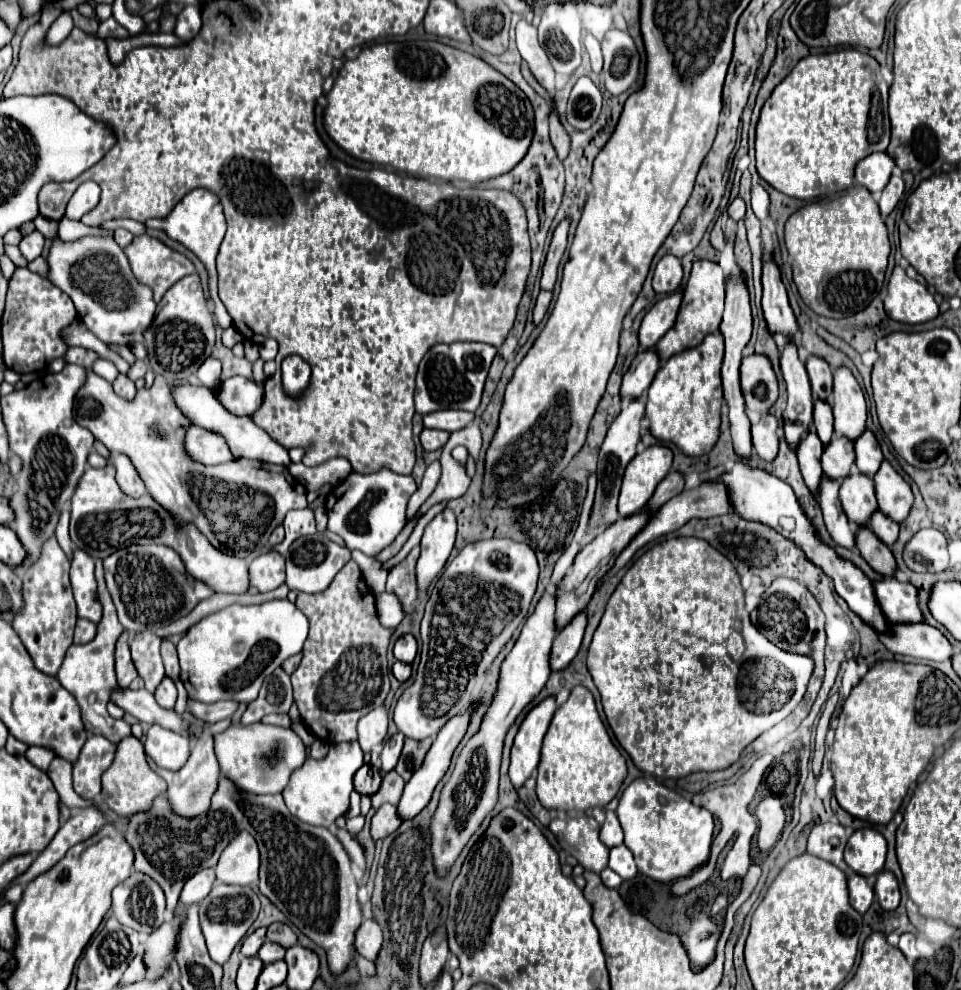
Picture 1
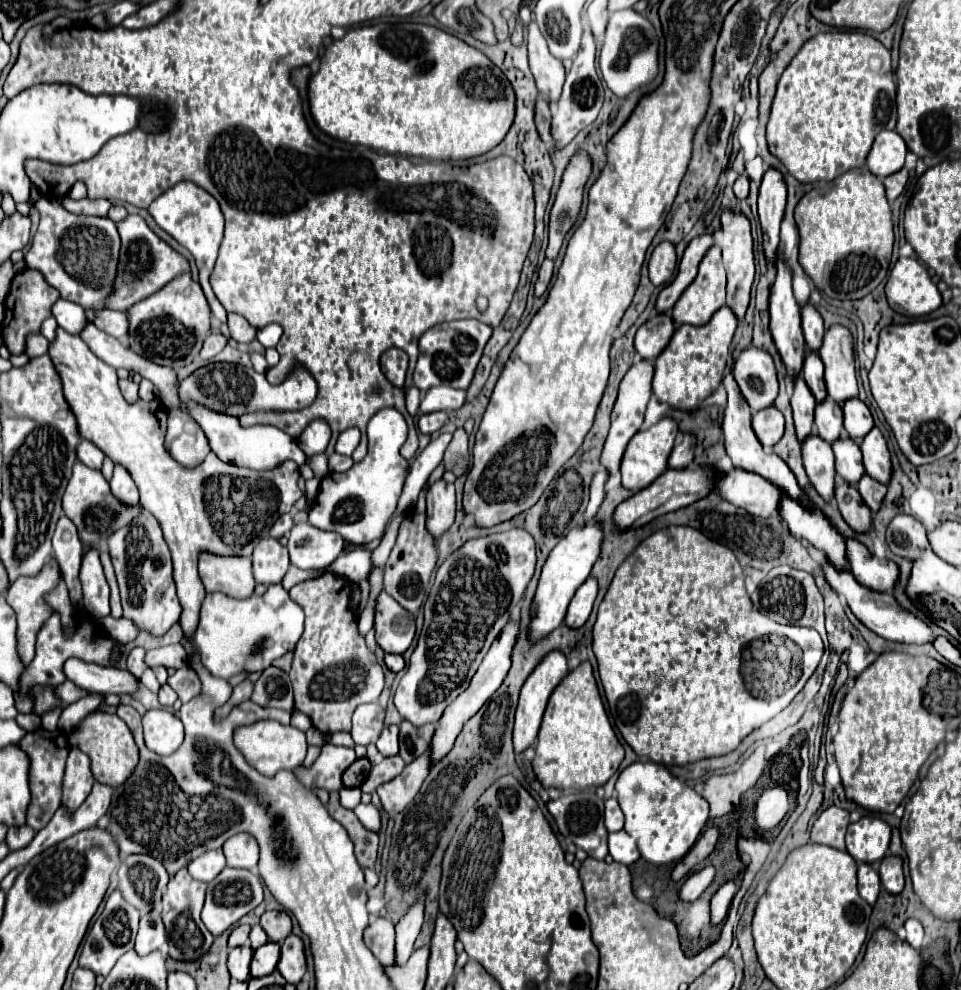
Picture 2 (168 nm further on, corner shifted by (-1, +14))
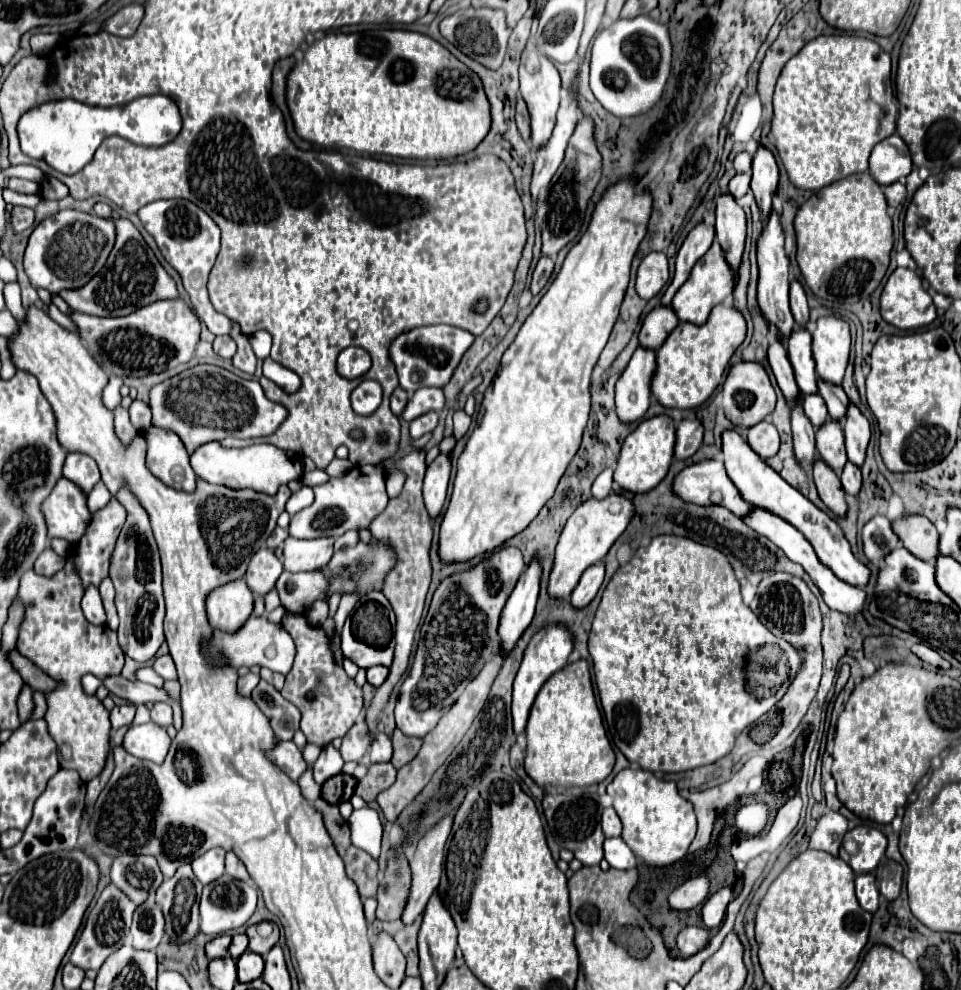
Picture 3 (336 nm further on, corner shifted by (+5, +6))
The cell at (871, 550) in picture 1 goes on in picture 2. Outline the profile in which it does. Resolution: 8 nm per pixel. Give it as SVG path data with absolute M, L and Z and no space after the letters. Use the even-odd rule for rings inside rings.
M838 484L836 486L836 502L838 502L838 508L846 520L846 524L858 532L858 534L864 534L872 528L872 512L870 508L862 502L862 496L858 494L858 488L856 486L846 486L846 484Z

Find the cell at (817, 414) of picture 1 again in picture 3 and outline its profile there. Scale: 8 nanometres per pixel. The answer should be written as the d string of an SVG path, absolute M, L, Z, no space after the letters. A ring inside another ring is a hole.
M796 326L788 336L788 354L794 366L796 384L802 394L816 394L816 372L814 372L814 358L812 358L812 336L808 328Z

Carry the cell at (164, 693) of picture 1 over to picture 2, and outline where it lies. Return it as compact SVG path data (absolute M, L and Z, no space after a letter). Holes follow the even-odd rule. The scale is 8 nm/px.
M164 684L164 686L160 686L160 692L158 692L158 698L160 698L160 704L162 706L172 706L176 700L178 700L178 696L176 696L176 692L168 686L168 684Z

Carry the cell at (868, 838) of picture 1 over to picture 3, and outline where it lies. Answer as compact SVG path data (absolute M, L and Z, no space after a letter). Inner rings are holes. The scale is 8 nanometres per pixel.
M856 826L844 835L841 849L843 855L850 856L850 860L845 859L850 868L856 874L866 874L872 872L884 856L886 836L872 826Z

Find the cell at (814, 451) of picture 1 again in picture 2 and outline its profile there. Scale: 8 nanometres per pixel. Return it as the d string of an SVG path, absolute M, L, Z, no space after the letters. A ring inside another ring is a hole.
M798 376L798 380L794 382L792 412L794 412L796 436L800 442L814 432L814 408L816 408L816 398L810 394L804 378Z

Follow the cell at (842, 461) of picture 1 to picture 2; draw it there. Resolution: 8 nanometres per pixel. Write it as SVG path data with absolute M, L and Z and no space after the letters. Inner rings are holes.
M826 398L826 402L816 406L814 412L814 430L826 442L836 442L844 430L844 414L842 408Z

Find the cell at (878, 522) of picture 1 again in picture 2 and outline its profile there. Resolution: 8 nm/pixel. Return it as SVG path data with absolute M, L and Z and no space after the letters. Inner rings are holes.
M864 474L862 482L858 482L858 492L872 512L878 512L886 498L886 486L882 486L880 482L874 482L874 478L870 478L868 474Z

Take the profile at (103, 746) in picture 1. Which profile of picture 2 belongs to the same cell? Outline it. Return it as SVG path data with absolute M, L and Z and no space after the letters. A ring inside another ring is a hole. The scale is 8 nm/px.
M72 746L66 762L62 806L70 806L70 810L76 810L90 794L92 784L94 784L94 776L90 770L88 754L84 754L78 746Z

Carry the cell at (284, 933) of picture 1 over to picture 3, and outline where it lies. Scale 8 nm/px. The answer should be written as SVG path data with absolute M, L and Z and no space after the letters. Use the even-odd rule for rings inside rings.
M248 926L248 930L246 930L246 936L250 938L248 950L250 950L250 952L256 952L256 954L260 954L260 956L268 954L268 950L278 942L278 934L280 934L280 932L278 932L278 926L274 926L272 934L266 936L266 938L256 932L256 926Z

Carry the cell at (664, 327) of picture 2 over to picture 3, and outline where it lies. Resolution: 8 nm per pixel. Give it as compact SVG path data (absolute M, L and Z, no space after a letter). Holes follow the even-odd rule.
M658 306L654 308L642 322L640 328L640 344L656 350L658 346L664 344L668 334L676 328L680 320L676 318L676 312L672 306Z

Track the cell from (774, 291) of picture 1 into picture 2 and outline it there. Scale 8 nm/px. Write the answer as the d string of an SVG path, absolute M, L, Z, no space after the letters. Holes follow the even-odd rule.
M770 168L762 178L760 194L758 194L758 216L764 234L764 256L768 266L776 266L784 206L786 206L784 178L778 170Z

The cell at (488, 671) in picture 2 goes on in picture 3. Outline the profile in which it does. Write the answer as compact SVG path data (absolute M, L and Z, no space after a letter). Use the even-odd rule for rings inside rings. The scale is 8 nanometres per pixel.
M532 558L532 562L520 574L518 584L510 594L504 606L504 614L500 618L500 638L504 638L504 656L508 656L508 650L532 622L540 592L540 578L542 578L540 560Z

